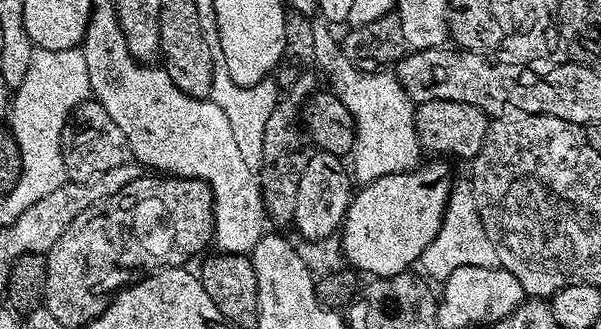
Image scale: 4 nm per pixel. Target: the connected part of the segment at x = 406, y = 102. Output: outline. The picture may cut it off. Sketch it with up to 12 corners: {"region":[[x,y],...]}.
{"region":[[312,21],[314,65],[355,121],[353,178],[420,165],[416,103]]}

